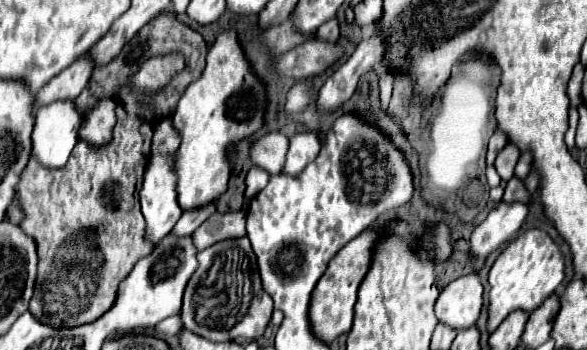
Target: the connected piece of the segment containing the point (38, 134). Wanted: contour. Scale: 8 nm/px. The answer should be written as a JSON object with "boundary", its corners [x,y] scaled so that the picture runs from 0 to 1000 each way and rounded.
{"boundary":[[[95,289],[65,311],[58,374],[55,374],[55,449],[61,449],[75,477],[112,471],[119,431],[133,409],[136,357],[140,357],[140,329],[133,329],[123,289]]]}

